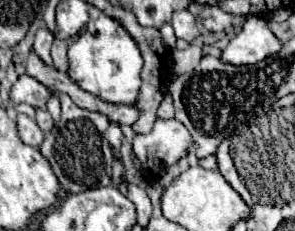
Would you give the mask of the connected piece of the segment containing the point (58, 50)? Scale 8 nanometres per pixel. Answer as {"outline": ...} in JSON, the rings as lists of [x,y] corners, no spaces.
{"outline":[[[55,39],[53,49],[51,49],[51,55],[53,55],[53,65],[55,65],[55,69],[65,73],[65,71],[69,69],[69,65],[67,65],[67,43]]]}

